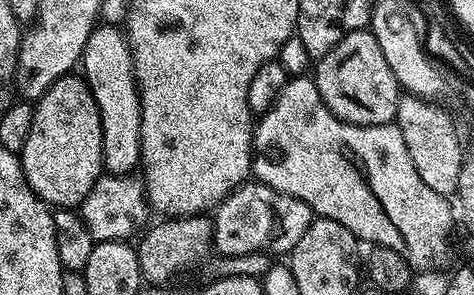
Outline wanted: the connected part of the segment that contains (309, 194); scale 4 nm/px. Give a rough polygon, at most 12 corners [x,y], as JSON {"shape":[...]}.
{"shape":[[290,76],[253,131],[260,184],[444,266],[453,209],[395,123],[349,125]]}

